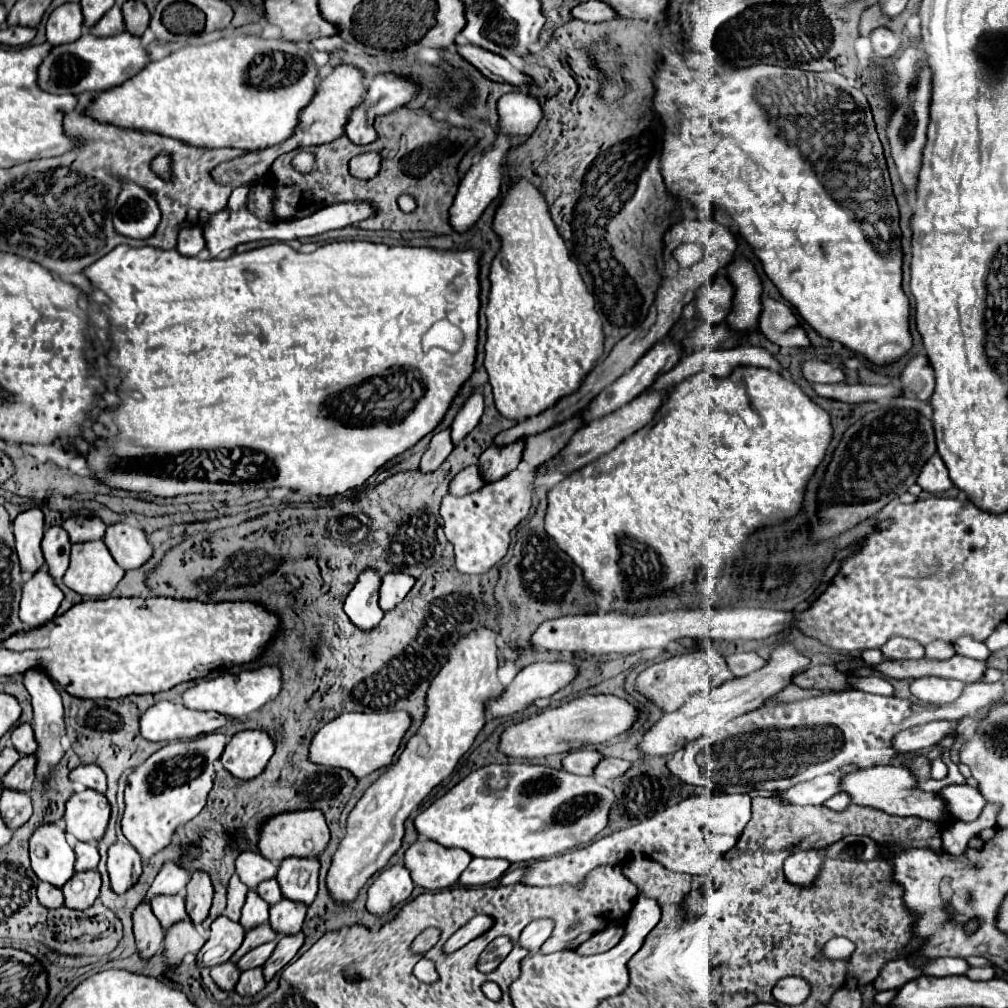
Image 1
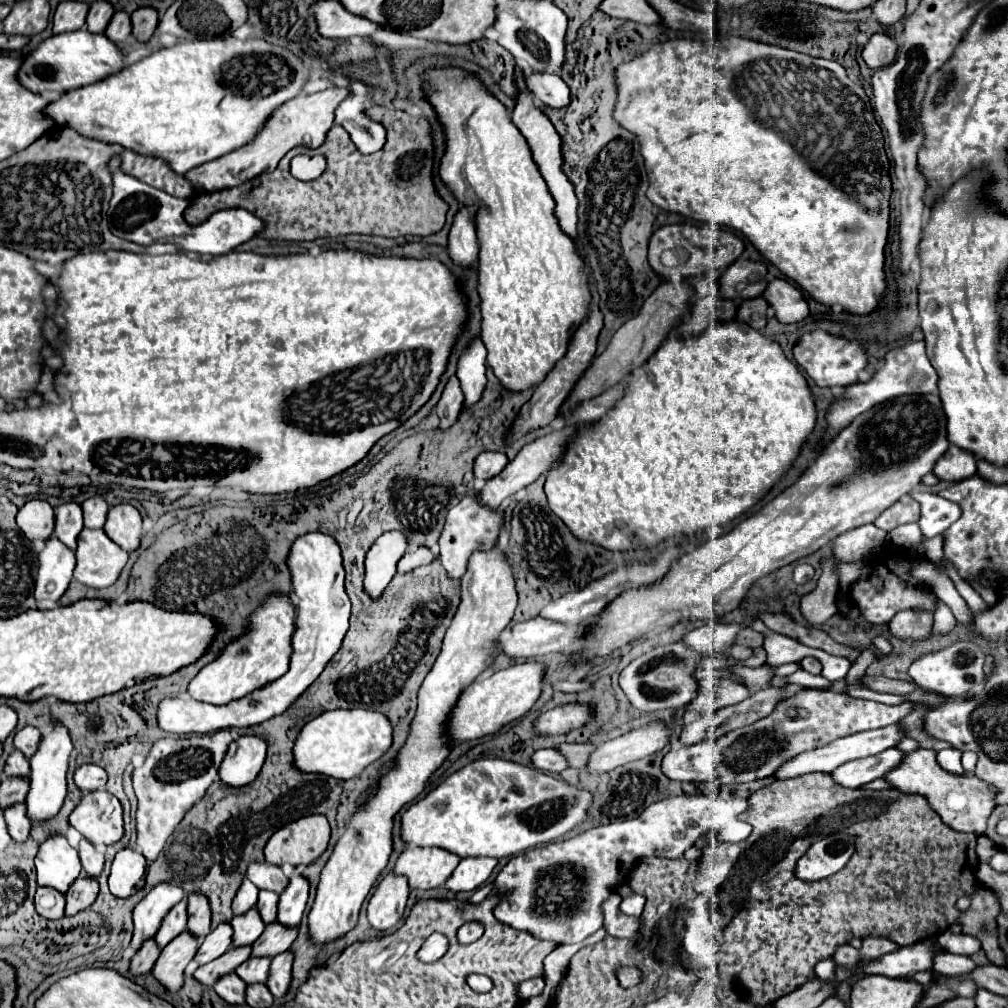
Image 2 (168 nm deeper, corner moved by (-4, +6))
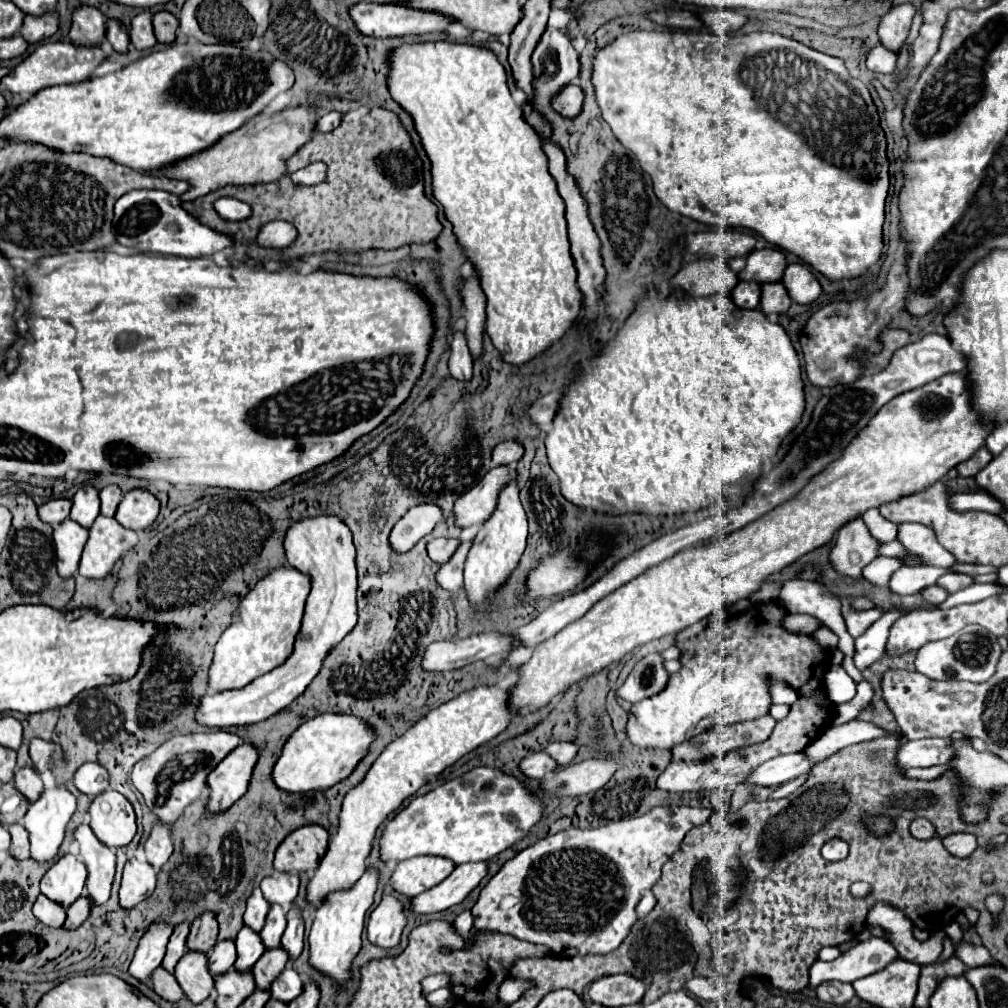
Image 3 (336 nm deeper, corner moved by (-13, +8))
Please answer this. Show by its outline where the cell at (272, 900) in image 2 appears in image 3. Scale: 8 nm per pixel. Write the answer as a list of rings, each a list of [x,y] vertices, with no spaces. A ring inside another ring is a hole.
[[[272,904],[268,918],[266,918],[266,924],[260,932],[260,938],[262,938],[262,944],[266,946],[266,950],[280,946],[280,938],[282,938],[284,928],[286,928],[286,914],[278,904]]]

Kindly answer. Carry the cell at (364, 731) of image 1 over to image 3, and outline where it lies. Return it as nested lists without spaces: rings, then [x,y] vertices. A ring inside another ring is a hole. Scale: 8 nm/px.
[[[320,714],[312,720],[306,720],[286,740],[272,770],[272,780],[280,790],[290,794],[328,790],[352,774],[360,758],[366,756],[372,740],[372,730],[368,724],[364,724],[364,720],[346,714]]]

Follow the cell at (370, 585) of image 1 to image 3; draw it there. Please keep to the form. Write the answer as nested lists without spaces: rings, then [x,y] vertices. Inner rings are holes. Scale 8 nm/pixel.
[[[424,502],[408,510],[392,528],[390,544],[396,552],[410,550],[420,538],[430,534],[434,526],[442,520],[442,510],[434,502]]]

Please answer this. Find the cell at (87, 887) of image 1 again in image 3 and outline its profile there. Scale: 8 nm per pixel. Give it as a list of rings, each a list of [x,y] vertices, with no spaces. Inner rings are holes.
[[[78,898],[70,908],[68,908],[68,918],[66,918],[66,922],[64,922],[64,930],[76,930],[78,926],[82,926],[82,922],[88,918],[88,914],[90,914],[90,908],[92,908],[92,904],[90,904],[90,900],[88,898]]]

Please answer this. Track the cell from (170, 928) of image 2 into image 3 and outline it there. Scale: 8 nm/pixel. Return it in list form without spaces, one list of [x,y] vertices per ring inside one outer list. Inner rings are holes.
[[[182,922],[172,932],[170,942],[168,942],[168,950],[166,950],[166,956],[164,956],[164,962],[162,962],[164,970],[168,970],[168,972],[174,974],[176,962],[186,954],[186,938],[188,938],[188,932],[190,932],[190,924],[188,922]]]

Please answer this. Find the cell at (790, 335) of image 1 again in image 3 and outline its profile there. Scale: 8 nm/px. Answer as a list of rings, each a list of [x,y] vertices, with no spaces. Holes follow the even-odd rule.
[[[790,264],[786,270],[784,270],[784,276],[782,276],[782,282],[784,286],[788,288],[788,294],[794,302],[798,304],[810,304],[814,302],[822,288],[820,288],[820,282],[816,280],[814,272],[810,270],[810,266],[806,264]]]

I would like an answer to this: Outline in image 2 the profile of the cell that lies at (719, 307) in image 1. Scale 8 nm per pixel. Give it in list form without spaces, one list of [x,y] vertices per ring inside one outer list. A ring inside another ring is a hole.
[[[735,260],[719,280],[719,294],[725,300],[747,300],[763,294],[767,286],[767,266],[751,260]]]

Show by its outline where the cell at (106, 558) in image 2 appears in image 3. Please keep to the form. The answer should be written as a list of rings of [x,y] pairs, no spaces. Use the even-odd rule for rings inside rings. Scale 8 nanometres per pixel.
[[[102,514],[90,528],[90,538],[80,558],[78,572],[86,578],[104,578],[120,556],[138,542],[138,534],[116,522],[116,518],[104,518]]]

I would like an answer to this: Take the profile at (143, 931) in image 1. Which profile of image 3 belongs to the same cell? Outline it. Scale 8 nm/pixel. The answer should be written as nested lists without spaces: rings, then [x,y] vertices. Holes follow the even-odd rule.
[[[162,966],[154,972],[154,992],[166,1002],[178,1002],[184,998],[184,992],[178,986],[176,978],[170,972],[166,972]]]

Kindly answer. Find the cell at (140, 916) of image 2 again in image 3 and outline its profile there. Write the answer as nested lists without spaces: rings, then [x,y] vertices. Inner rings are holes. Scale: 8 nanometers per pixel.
[[[156,922],[152,928],[148,928],[130,964],[130,974],[138,982],[152,986],[152,970],[156,970],[162,964],[170,934],[172,934],[172,926],[164,922]]]

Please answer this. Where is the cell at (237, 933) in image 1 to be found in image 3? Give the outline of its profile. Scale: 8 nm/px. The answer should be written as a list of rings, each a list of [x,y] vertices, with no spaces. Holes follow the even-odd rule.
[[[232,940],[218,942],[208,956],[208,970],[212,974],[224,974],[228,972],[236,962],[236,946]]]

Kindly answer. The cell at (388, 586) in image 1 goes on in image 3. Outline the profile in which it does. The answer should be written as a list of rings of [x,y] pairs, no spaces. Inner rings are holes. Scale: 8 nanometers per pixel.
[[[436,538],[432,542],[428,542],[426,550],[428,556],[436,562],[436,564],[444,564],[452,558],[452,554],[456,552],[456,548],[460,546],[460,540],[448,540],[448,538]]]

